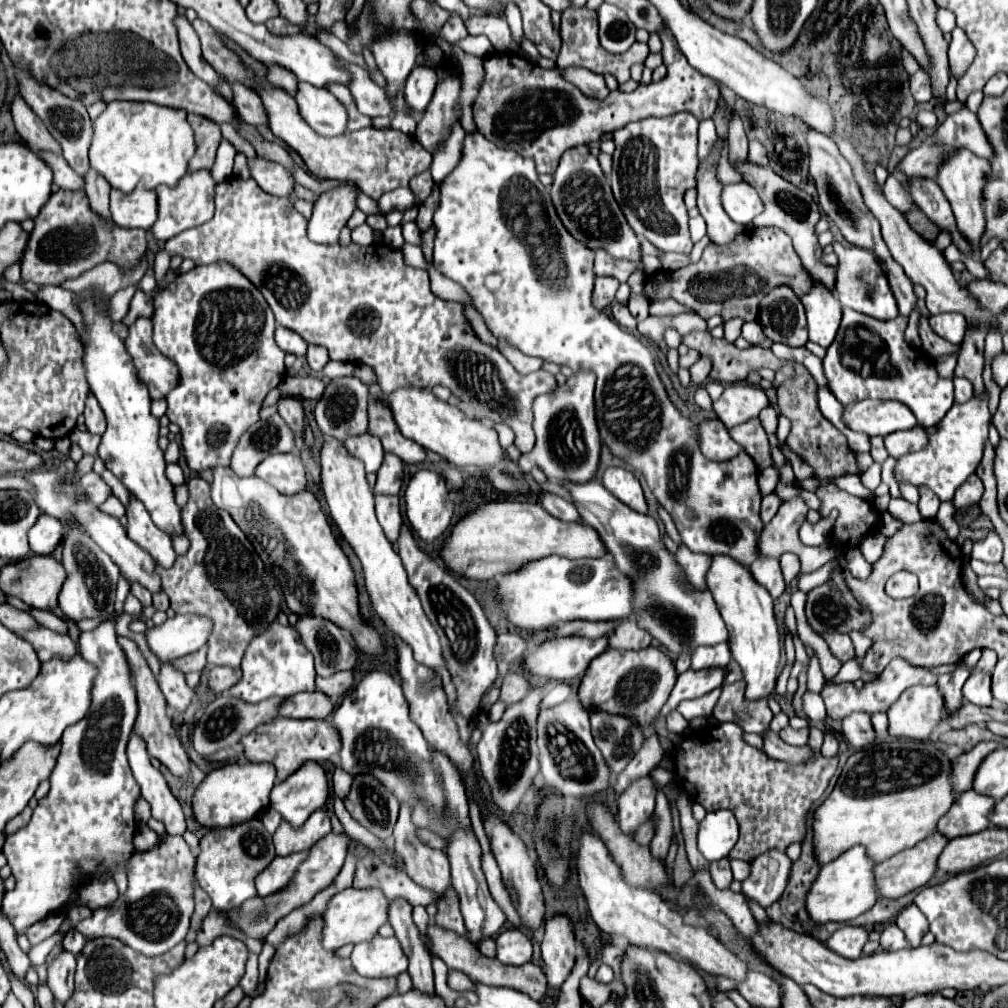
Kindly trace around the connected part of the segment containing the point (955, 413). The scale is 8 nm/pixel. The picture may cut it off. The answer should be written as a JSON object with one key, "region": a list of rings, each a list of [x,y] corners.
{"region":[[[988,394],[984,398],[970,398],[966,404],[954,404],[938,424],[938,434],[930,436],[930,444],[922,452],[910,452],[898,458],[896,478],[898,482],[910,482],[914,486],[928,486],[942,502],[952,500],[956,488],[978,468],[982,460],[984,442],[988,438]]]}

